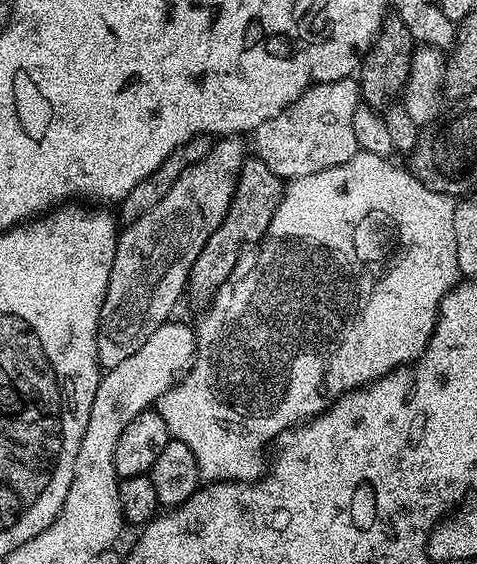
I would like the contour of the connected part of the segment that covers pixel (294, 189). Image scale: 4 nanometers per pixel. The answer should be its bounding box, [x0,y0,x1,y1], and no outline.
[156,152,459,483]

